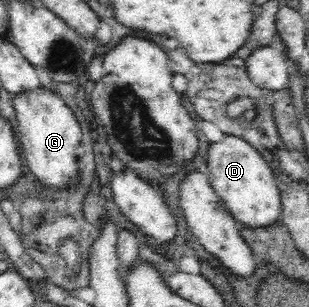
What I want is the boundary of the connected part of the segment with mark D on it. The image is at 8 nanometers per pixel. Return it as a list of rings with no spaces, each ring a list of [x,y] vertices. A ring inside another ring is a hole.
[[[225,132],[221,141],[209,142],[207,153],[209,181],[239,223],[264,226],[280,219],[280,192],[274,169],[251,142]]]

